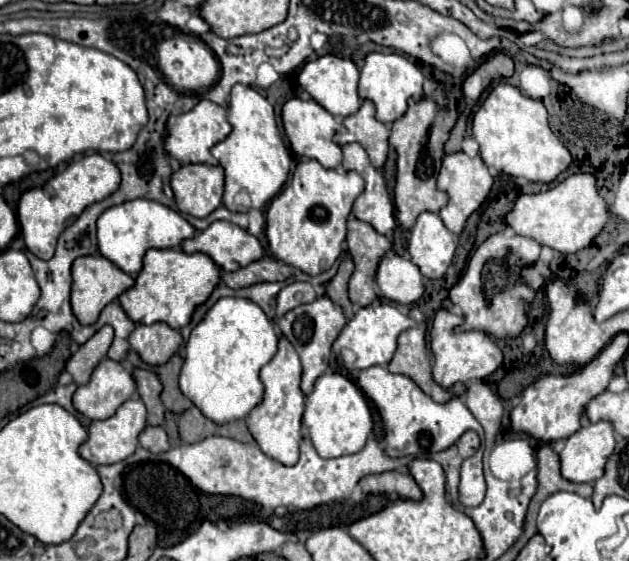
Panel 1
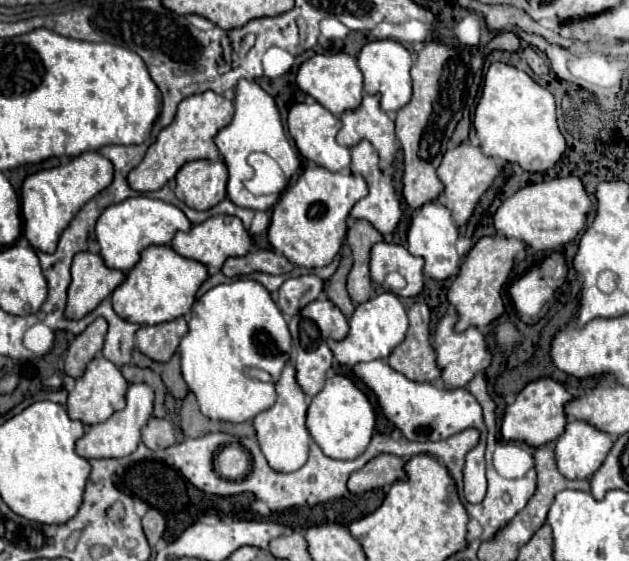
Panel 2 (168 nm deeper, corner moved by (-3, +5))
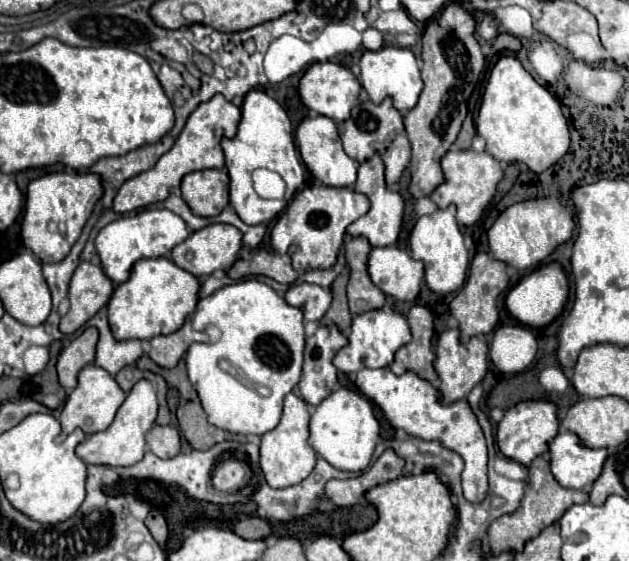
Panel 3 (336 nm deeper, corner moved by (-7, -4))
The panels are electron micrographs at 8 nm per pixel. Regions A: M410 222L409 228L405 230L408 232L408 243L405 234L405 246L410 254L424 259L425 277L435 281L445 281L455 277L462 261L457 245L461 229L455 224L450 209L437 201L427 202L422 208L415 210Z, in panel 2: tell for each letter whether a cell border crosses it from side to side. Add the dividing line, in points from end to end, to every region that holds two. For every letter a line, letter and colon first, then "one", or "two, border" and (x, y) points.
A: one

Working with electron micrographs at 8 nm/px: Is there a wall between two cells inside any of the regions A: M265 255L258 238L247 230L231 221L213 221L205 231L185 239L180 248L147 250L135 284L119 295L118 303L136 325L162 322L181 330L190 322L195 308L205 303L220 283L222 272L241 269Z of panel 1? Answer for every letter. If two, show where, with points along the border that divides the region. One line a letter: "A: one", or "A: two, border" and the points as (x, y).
A: two, border (179, 249), (185, 252), (202, 252), (212, 260), (221, 272)

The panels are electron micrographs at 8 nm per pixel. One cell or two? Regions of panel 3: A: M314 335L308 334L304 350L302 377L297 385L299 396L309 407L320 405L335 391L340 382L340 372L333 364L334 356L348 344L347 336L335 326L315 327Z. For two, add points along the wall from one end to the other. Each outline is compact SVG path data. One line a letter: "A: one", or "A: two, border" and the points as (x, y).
A: one

